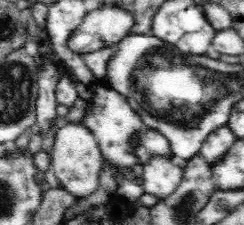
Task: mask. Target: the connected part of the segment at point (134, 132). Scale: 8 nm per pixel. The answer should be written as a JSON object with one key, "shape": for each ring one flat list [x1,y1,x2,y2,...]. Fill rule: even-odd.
{"shape":[[115,45,104,46,102,49,80,54,80,58,84,61,85,67,89,69,91,77,94,77,94,81,92,81,92,85,88,85,88,91,92,93,92,97,86,99,84,96,90,107,86,107,84,117,80,119,79,123,95,137,102,164,104,167,112,169,113,176,118,179,118,175,122,177,126,169,130,169,134,165,144,165,152,157,165,157,165,159,172,160,174,155,168,138,152,126,148,126,140,113,132,108,128,98,110,84,108,66,111,65,115,55],[132,139,136,139,136,145,132,145]]}

